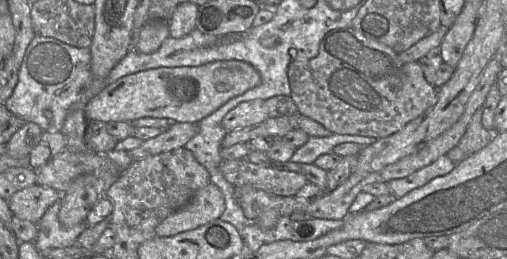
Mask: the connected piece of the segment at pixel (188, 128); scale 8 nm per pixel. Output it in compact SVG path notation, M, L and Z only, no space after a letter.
M173 122L160 135L145 140L130 151L133 161L184 147L199 131L197 123Z

